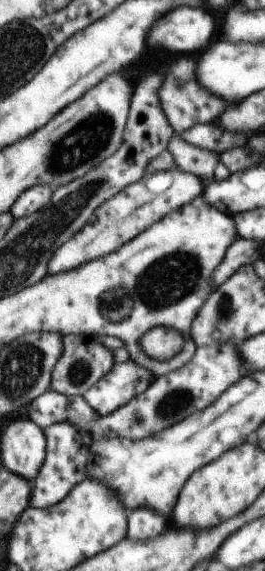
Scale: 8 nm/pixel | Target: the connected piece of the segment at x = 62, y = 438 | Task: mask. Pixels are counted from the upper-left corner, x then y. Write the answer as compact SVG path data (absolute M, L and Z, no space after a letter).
M55 423L44 429L47 435L47 460L34 481L30 504L33 507L47 508L61 502L63 498L87 477L90 465L91 443L94 441L88 430L82 431L71 424Z

